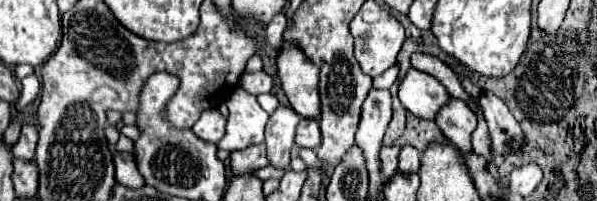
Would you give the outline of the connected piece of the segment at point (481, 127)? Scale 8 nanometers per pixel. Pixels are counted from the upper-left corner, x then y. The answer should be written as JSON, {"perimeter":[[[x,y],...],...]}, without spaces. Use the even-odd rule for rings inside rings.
{"perimeter":[[[473,97],[473,103],[477,105],[477,127],[473,131],[473,149],[477,149],[479,155],[483,155],[487,161],[491,161],[491,157],[487,153],[489,149],[485,149],[485,141],[489,141],[489,139],[487,139],[487,125],[485,125],[481,105],[479,105],[479,97]]]}

